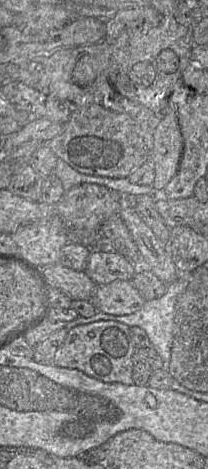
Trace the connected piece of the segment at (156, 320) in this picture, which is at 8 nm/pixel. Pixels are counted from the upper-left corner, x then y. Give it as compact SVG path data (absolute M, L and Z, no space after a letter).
M180 273L180 276L177 278L177 280L167 285L164 295L156 299L146 300L140 310L130 315L111 315L97 311L91 317L78 316L75 320L67 322L64 328L70 330L77 325L89 324L100 320L117 321L129 327L138 326L145 331L148 336L150 346L153 347L161 357L164 363L163 369L168 369L174 333L175 304L178 296L182 294L188 286L190 282L190 276L191 273Z

